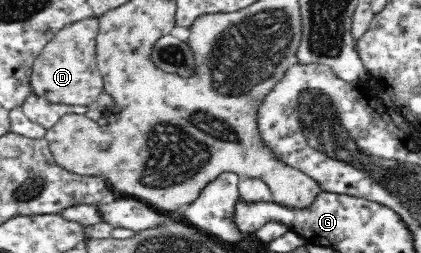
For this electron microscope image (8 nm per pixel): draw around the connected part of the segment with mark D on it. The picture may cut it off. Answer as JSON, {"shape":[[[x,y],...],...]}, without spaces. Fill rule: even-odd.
{"shape":[[[86,18],[68,24],[43,47],[33,63],[31,86],[34,95],[55,104],[92,105],[103,92],[102,74],[97,66],[96,36],[99,19]]]}

